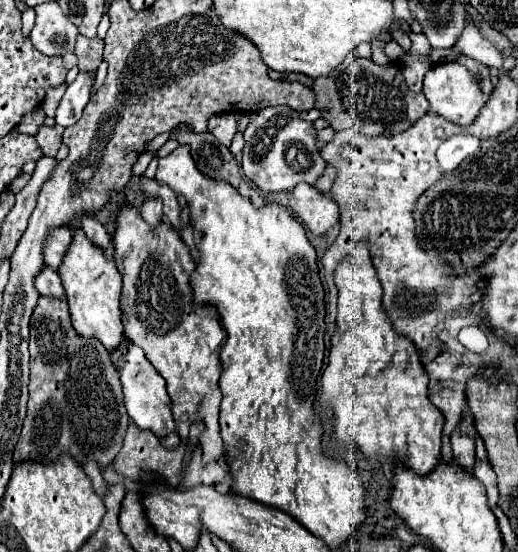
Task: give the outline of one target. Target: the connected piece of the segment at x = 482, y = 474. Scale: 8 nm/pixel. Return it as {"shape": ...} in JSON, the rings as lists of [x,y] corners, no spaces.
{"shape":[[[477,459],[477,465],[473,469],[473,475],[485,485],[487,497],[489,497],[489,507],[495,509],[497,503],[499,503],[499,487],[497,487],[497,475],[495,475],[495,471],[491,469],[489,463],[483,463],[483,461]]]}

